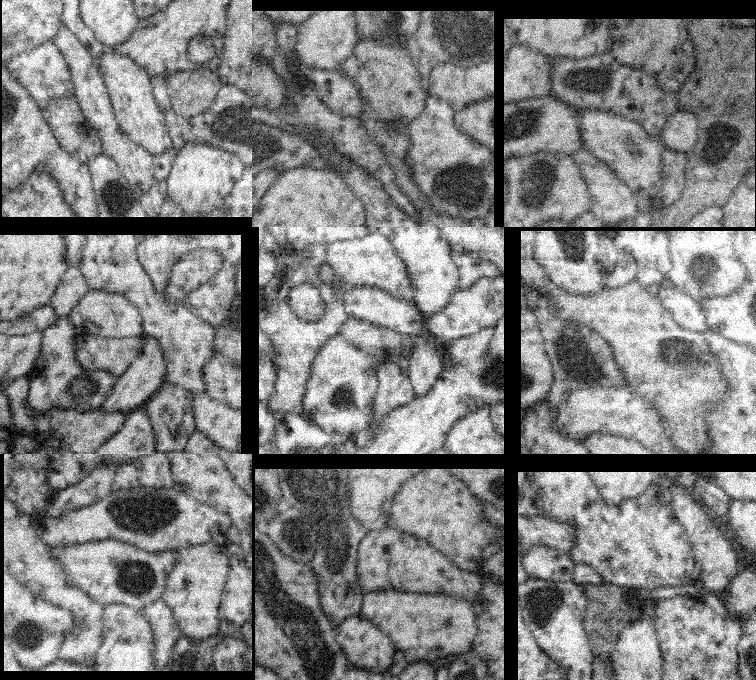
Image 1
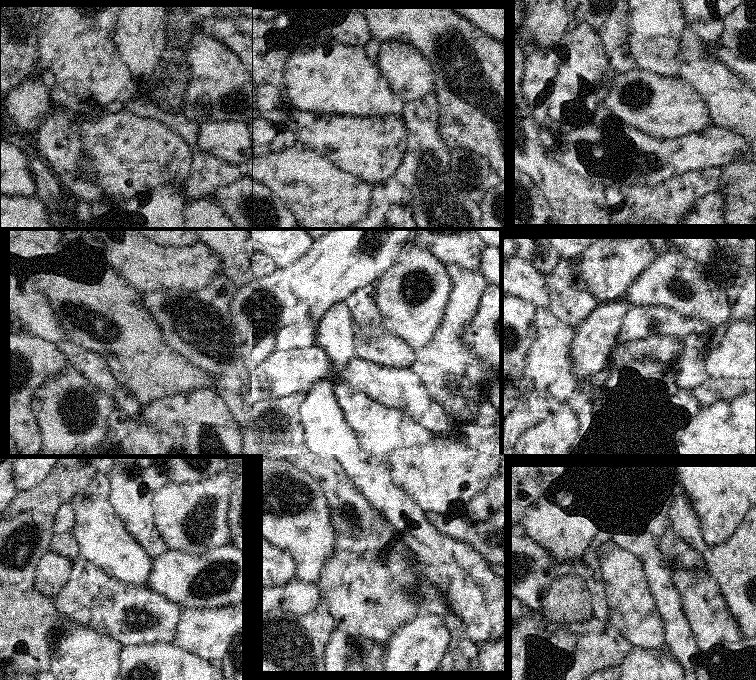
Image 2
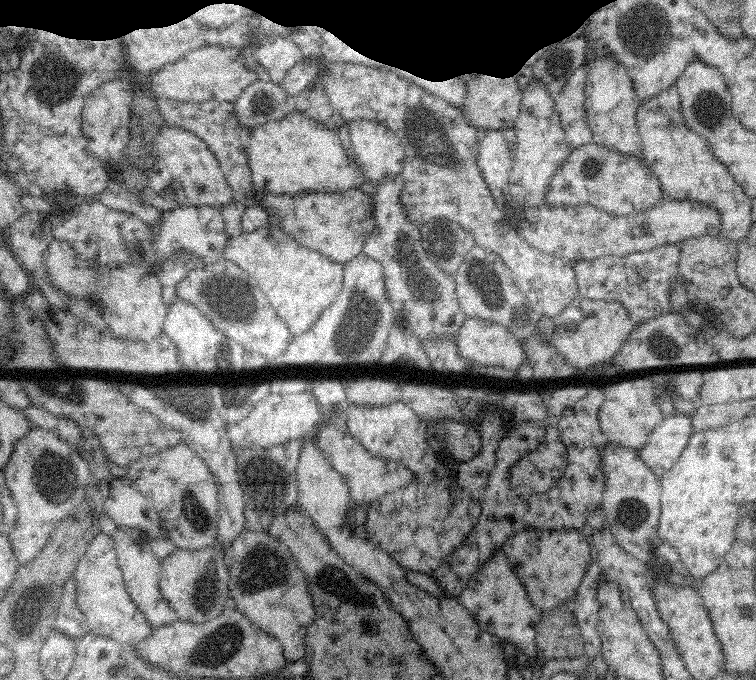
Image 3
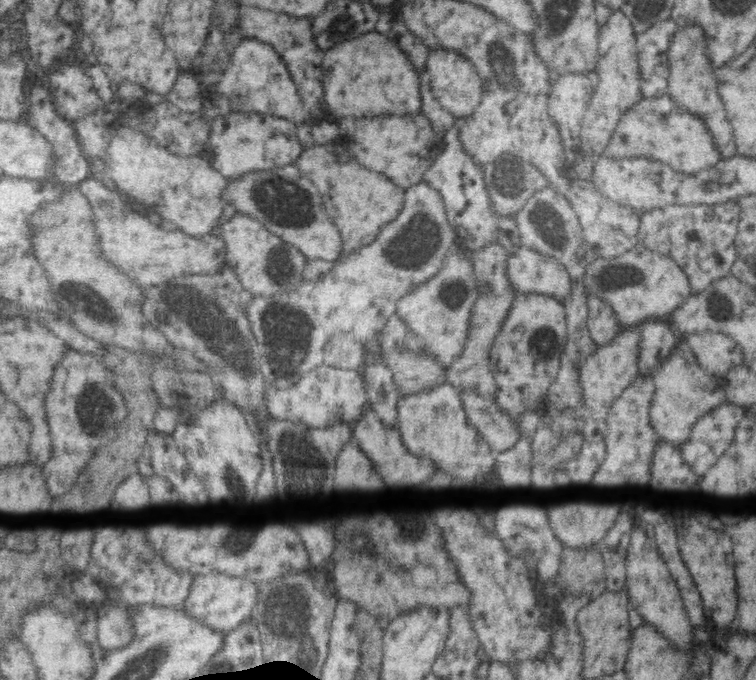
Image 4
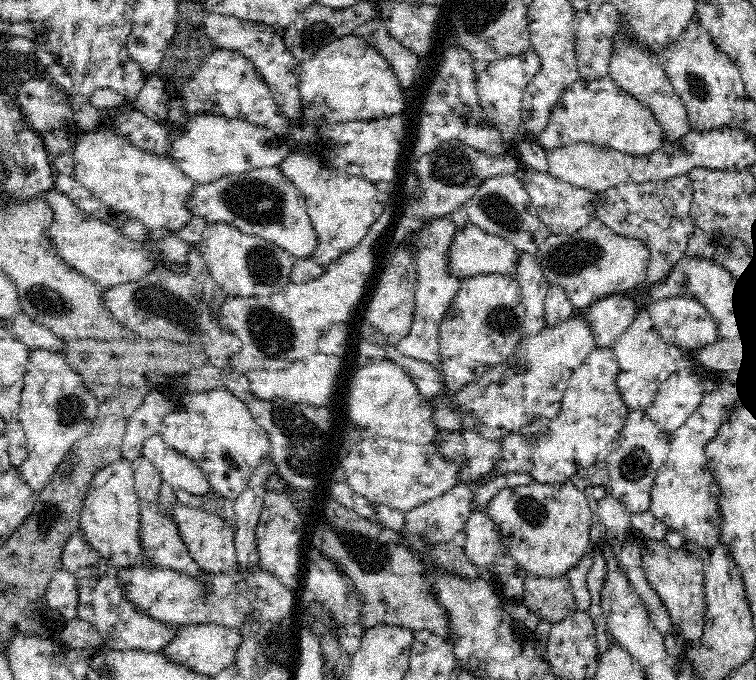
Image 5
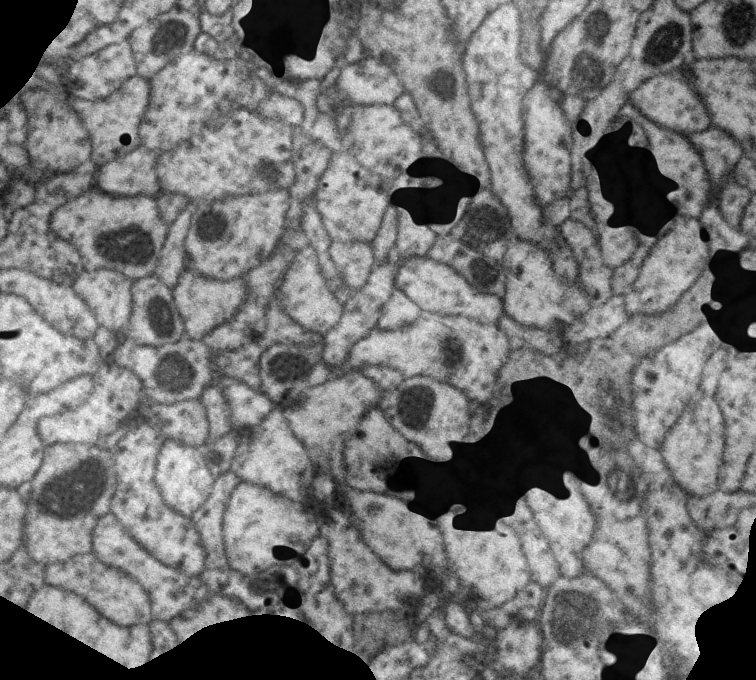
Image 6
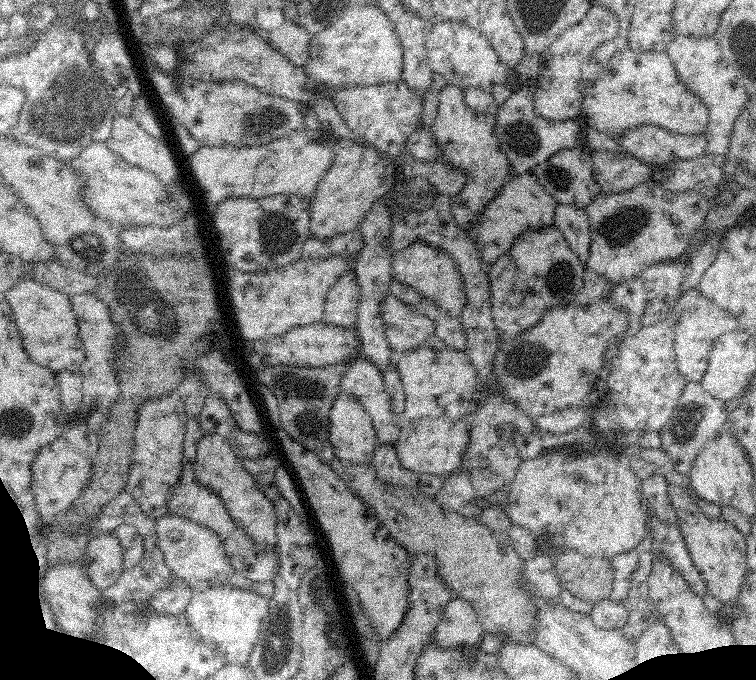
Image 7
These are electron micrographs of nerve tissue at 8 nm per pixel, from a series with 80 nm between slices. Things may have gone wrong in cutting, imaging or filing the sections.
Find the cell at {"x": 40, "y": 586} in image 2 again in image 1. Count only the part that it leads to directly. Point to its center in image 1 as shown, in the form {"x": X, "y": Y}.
{"x": 679, "y": 133}

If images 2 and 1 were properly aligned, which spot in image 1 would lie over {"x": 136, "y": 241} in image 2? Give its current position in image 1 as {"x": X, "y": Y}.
{"x": 650, "y": 440}

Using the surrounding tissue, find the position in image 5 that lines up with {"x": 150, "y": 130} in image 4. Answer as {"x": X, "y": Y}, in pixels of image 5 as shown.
{"x": 118, "y": 137}

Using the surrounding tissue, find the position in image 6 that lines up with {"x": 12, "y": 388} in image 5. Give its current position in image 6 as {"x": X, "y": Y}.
{"x": 687, "y": 419}

